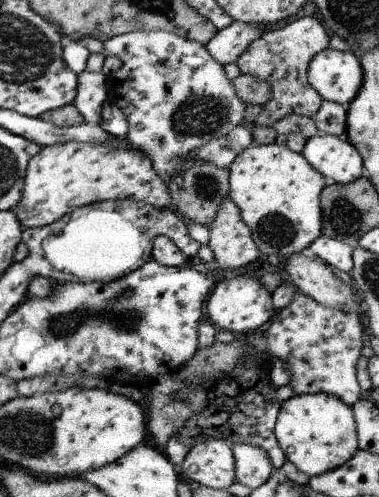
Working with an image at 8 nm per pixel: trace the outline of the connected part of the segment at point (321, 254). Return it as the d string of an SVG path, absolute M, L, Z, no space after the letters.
M321 235L316 239L315 243L310 245L308 252L327 263L327 265L331 265L332 268L337 267L337 269L349 274L353 267L353 250L345 242Z

